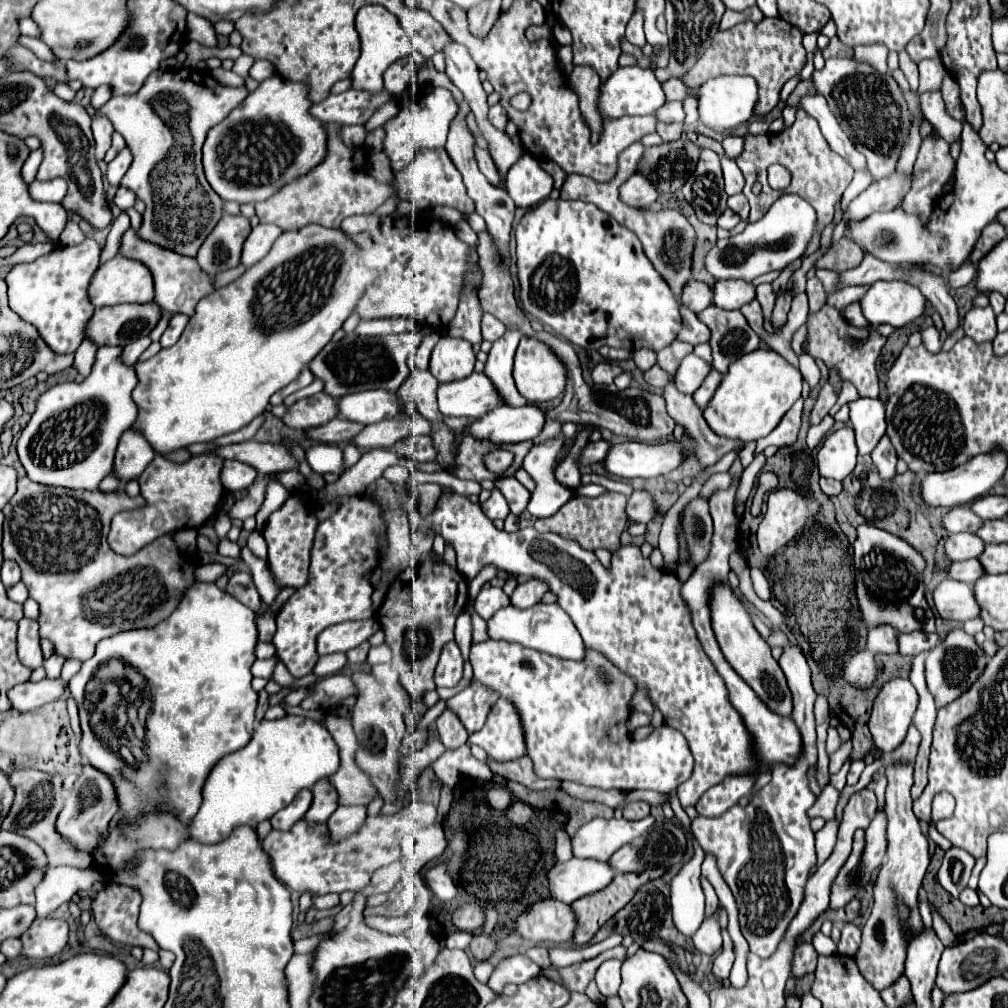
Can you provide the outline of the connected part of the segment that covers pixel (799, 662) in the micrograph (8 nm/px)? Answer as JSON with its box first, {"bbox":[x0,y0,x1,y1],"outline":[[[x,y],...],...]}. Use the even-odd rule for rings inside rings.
{"bbox":[691,647,817,957],"outline":[[[783,647],[779,665],[793,693],[791,719],[797,723],[803,735],[803,755],[793,767],[783,763],[775,765],[773,779],[751,797],[747,807],[735,805],[721,817],[713,819],[699,815],[691,823],[701,849],[717,859],[717,867],[737,899],[741,931],[749,941],[751,951],[759,957],[769,957],[779,947],[789,923],[793,921],[793,915],[797,915],[801,907],[801,899],[805,897],[805,883],[813,863],[817,863],[813,831],[805,813],[817,801],[817,795],[809,789],[807,777],[809,767],[817,763],[813,717],[813,703],[817,693],[811,687],[811,671],[799,647]]]}

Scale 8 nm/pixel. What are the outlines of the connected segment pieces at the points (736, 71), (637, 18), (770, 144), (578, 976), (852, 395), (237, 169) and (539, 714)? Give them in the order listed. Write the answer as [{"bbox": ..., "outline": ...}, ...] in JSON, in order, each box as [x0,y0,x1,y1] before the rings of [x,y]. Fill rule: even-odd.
[{"bbox":[683,17,805,115],"outline":[[[765,17],[759,23],[745,21],[727,31],[719,31],[713,37],[711,47],[703,53],[703,57],[695,63],[695,67],[685,73],[683,83],[689,87],[699,87],[701,83],[717,77],[717,75],[751,75],[759,83],[759,101],[757,115],[767,115],[777,103],[781,87],[795,77],[805,65],[805,49],[801,45],[803,33],[783,21],[781,17]]]},{"bbox":[625,13,645,49],"outline":[[[633,13],[629,25],[627,25],[627,31],[625,31],[625,37],[629,43],[633,43],[635,47],[643,49],[645,47],[645,33],[643,33],[643,17],[641,13]]]},{"bbox":[737,109,853,231],"outline":[[[797,109],[795,123],[789,129],[785,129],[783,133],[767,133],[767,135],[749,135],[747,133],[743,153],[737,157],[737,165],[743,171],[745,181],[747,181],[743,195],[749,199],[749,205],[751,205],[749,223],[759,221],[769,211],[773,201],[777,201],[781,195],[781,191],[775,191],[767,185],[767,167],[773,163],[781,163],[791,171],[791,175],[793,175],[791,193],[801,195],[807,203],[811,203],[815,207],[817,215],[821,217],[821,227],[819,227],[819,231],[821,231],[833,219],[835,205],[841,201],[843,191],[847,189],[847,185],[853,179],[853,167],[841,155],[831,151],[829,143],[825,141],[825,137],[819,131],[817,121],[811,115],[807,115],[805,109]],[[755,181],[763,183],[763,191],[757,197],[751,193],[751,187]]]},{"bbox":[558,945,625,993],"outline":[[[619,945],[615,949],[609,949],[605,953],[601,953],[599,957],[591,959],[591,961],[583,961],[583,963],[578,963],[571,965],[572,967],[559,968],[558,973],[560,974],[563,986],[569,992],[580,992],[584,993],[587,989],[587,985],[593,981],[593,975],[597,971],[597,967],[605,961],[605,959],[623,959],[625,957],[625,949]]]},{"bbox":[831,381,859,415],"outline":[[[845,381],[843,383],[843,389],[841,389],[841,393],[839,393],[839,399],[837,399],[837,403],[833,405],[833,409],[831,409],[831,415],[835,415],[843,405],[847,405],[847,403],[851,403],[853,399],[857,399],[859,395],[857,395],[857,389],[853,389],[853,385],[849,383],[849,381]]]},{"bbox":[203,75,327,203],"outline":[[[279,75],[263,81],[253,93],[249,93],[245,101],[239,107],[235,107],[233,113],[227,115],[227,119],[223,119],[209,131],[207,141],[203,145],[205,177],[211,183],[213,191],[223,201],[257,203],[271,197],[285,183],[297,179],[299,175],[305,175],[315,165],[319,165],[325,157],[327,137],[321,121],[309,115],[309,107],[311,103],[307,99],[307,87],[303,83],[285,81]]]},{"bbox":[469,639,693,795],"outline":[[[487,639],[471,645],[469,661],[473,665],[477,681],[495,689],[501,697],[511,699],[513,705],[517,707],[523,721],[527,755],[533,759],[537,777],[559,781],[571,779],[601,789],[621,789],[621,791],[651,789],[663,795],[673,793],[683,781],[689,779],[693,771],[693,755],[687,747],[685,737],[679,731],[661,725],[645,741],[629,739],[625,723],[631,713],[629,701],[637,691],[635,683],[597,651],[587,651],[585,661],[569,661],[521,647],[517,643]]]}]

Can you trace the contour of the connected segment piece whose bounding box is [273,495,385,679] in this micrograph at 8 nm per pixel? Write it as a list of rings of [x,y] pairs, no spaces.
[[[365,495],[339,499],[337,503],[337,513],[317,527],[309,583],[297,589],[277,613],[277,633],[273,643],[279,649],[279,659],[295,679],[313,673],[319,659],[315,639],[325,627],[343,621],[361,621],[374,615],[371,607],[373,588],[363,579],[363,573],[369,573],[377,565],[377,533],[385,531],[385,525],[379,507]]]

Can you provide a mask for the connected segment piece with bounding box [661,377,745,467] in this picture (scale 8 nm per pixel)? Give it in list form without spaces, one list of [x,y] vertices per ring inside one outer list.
[[[673,377],[663,387],[661,393],[667,401],[669,415],[677,423],[681,423],[685,427],[685,433],[693,439],[693,443],[695,443],[693,455],[699,459],[699,463],[703,467],[717,463],[729,451],[741,451],[745,447],[745,443],[741,443],[739,439],[717,437],[717,433],[711,431],[711,427],[705,423],[703,411],[693,403],[693,397],[677,391]]]

